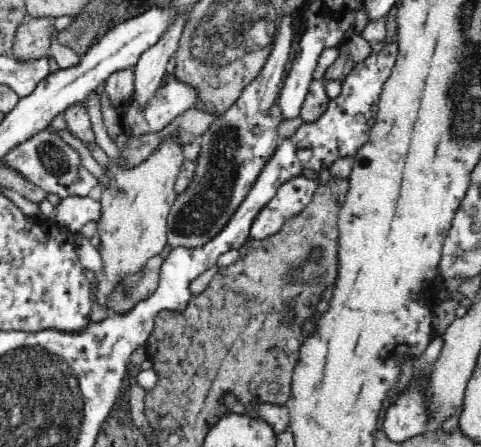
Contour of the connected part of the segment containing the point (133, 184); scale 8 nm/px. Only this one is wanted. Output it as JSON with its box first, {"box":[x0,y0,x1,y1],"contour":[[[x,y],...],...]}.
{"box":[91,126,185,307],"contour":[[[176,126],[173,130],[170,130],[167,134],[163,135],[161,143],[153,149],[150,153],[137,166],[133,168],[126,168],[122,171],[118,169],[118,166],[110,164],[108,156],[104,154],[102,149],[96,144],[96,147],[92,149],[91,155],[95,158],[97,163],[102,165],[109,165],[109,177],[111,182],[109,186],[101,193],[99,202],[102,206],[103,214],[97,223],[98,235],[100,235],[101,244],[99,245],[102,259],[104,260],[103,273],[96,275],[97,286],[91,287],[92,300],[96,300],[98,304],[105,307],[106,297],[108,293],[112,291],[117,282],[120,282],[126,275],[126,273],[136,273],[140,271],[140,267],[154,255],[160,254],[164,249],[164,245],[167,243],[167,217],[172,207],[173,200],[176,199],[177,193],[174,191],[174,181],[180,166],[183,164],[185,157],[183,155],[184,143],[182,130],[179,126]]]}

